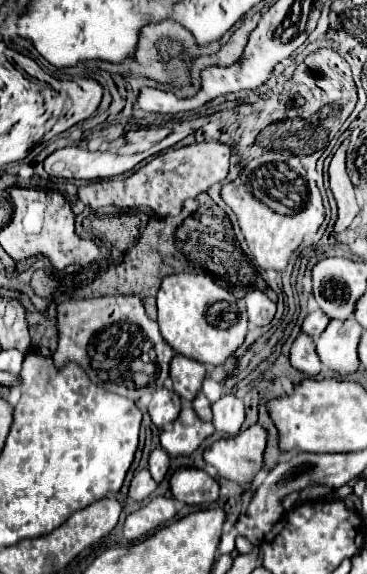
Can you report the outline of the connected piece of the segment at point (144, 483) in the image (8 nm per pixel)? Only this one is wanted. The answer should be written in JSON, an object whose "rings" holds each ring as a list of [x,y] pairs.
{"rings":[[[148,467],[138,471],[130,483],[130,491],[128,491],[128,499],[130,501],[144,501],[154,489],[156,489],[156,481],[150,477]]]}

